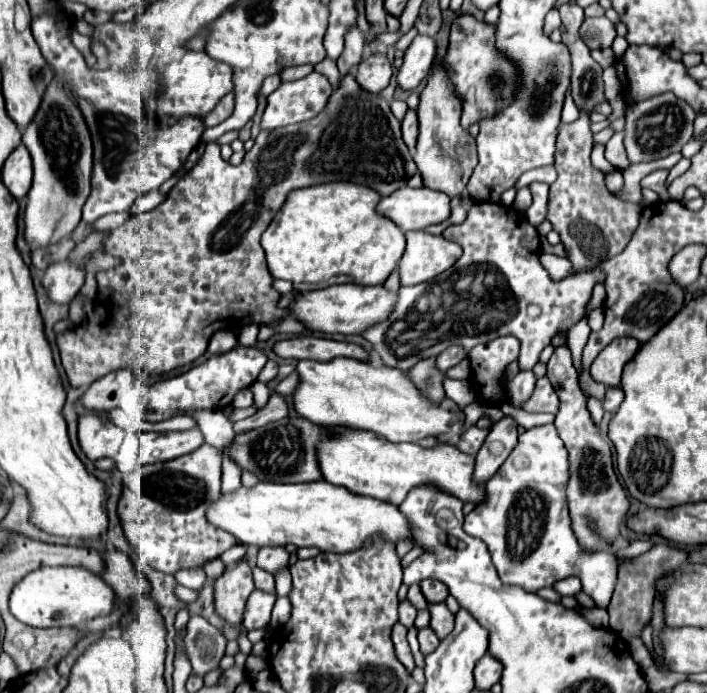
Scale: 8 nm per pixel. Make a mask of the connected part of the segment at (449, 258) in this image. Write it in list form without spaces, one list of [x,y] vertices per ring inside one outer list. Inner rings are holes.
[[[426,231],[406,233],[406,251],[400,259],[398,273],[400,285],[416,285],[426,279],[434,279],[462,255],[462,247],[444,239],[442,235],[430,235]]]

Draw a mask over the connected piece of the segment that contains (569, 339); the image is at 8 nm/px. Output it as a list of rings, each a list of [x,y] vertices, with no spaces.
[[[586,317],[566,331],[566,345],[572,351],[574,365],[578,369],[580,369],[580,357],[582,357],[582,349],[586,345],[586,341],[588,341],[588,335],[590,335],[590,327],[588,327],[588,319]]]

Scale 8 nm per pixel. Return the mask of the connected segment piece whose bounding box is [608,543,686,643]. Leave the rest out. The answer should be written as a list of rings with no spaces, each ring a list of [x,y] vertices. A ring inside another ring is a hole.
[[[654,545],[650,551],[620,563],[618,567],[618,583],[612,595],[612,601],[608,605],[608,615],[610,615],[610,627],[614,633],[618,633],[626,643],[632,637],[642,637],[642,631],[646,625],[650,625],[652,619],[652,603],[654,603],[654,585],[658,577],[664,577],[666,573],[674,571],[686,563],[686,555],[680,549],[672,549],[670,545]]]

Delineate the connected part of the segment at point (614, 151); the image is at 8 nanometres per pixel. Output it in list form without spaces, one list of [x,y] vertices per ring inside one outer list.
[[[624,131],[612,135],[612,139],[606,143],[606,153],[604,155],[606,155],[608,163],[612,163],[620,171],[624,171],[630,165],[626,149],[624,149]]]

